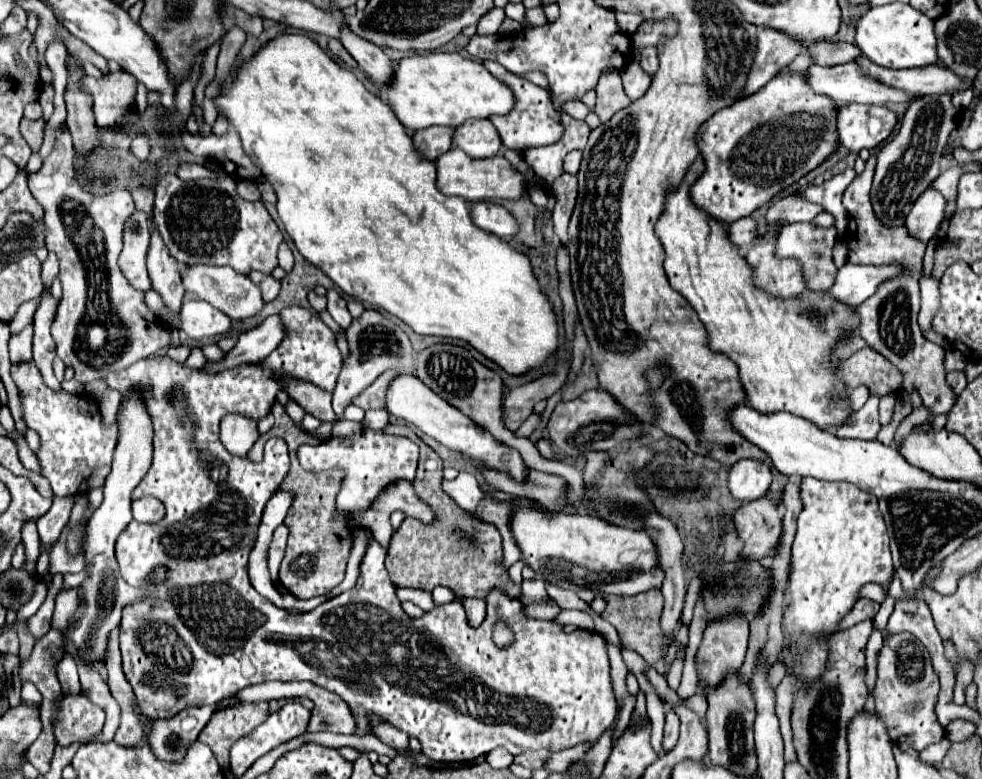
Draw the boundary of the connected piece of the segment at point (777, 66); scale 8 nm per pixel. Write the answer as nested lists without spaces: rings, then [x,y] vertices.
[[[759,27],[757,55],[743,95],[759,91],[767,81],[771,81],[785,65],[789,65],[803,51],[805,47],[801,47],[801,43],[797,43],[797,39],[793,39],[791,35],[785,35],[783,31],[773,31],[771,27]]]

